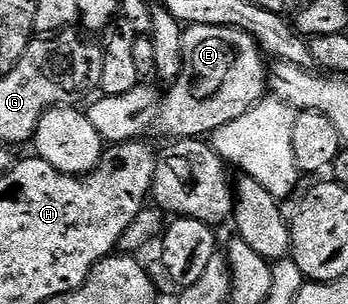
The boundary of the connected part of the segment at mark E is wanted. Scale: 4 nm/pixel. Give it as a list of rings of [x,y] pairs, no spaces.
[[[187,25],[182,34],[182,70],[175,81],[169,82],[166,94],[163,95],[160,90],[153,89],[150,83],[139,83],[132,91],[128,91],[128,95],[116,95],[115,97],[99,96],[98,101],[94,101],[90,105],[90,109],[85,110],[87,119],[92,123],[92,127],[96,127],[96,131],[100,134],[103,142],[117,143],[119,141],[136,141],[139,139],[149,138],[149,133],[159,133],[162,137],[170,137],[166,139],[202,139],[207,135],[213,135],[220,127],[224,127],[228,123],[232,123],[236,119],[240,119],[240,115],[247,113],[250,108],[257,105],[263,100],[268,93],[268,65],[264,60],[264,54],[258,48],[257,41],[250,37],[244,31],[239,29],[229,29],[228,27],[212,27],[211,25]]]

